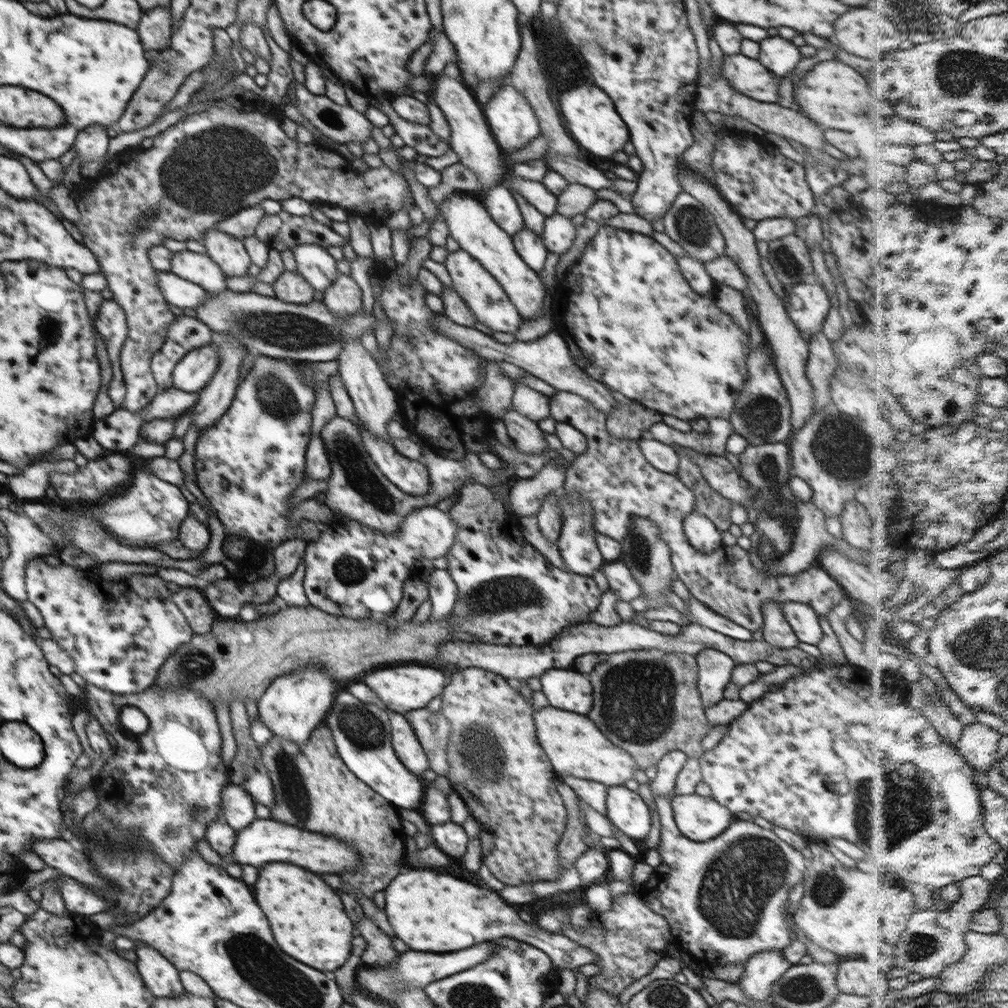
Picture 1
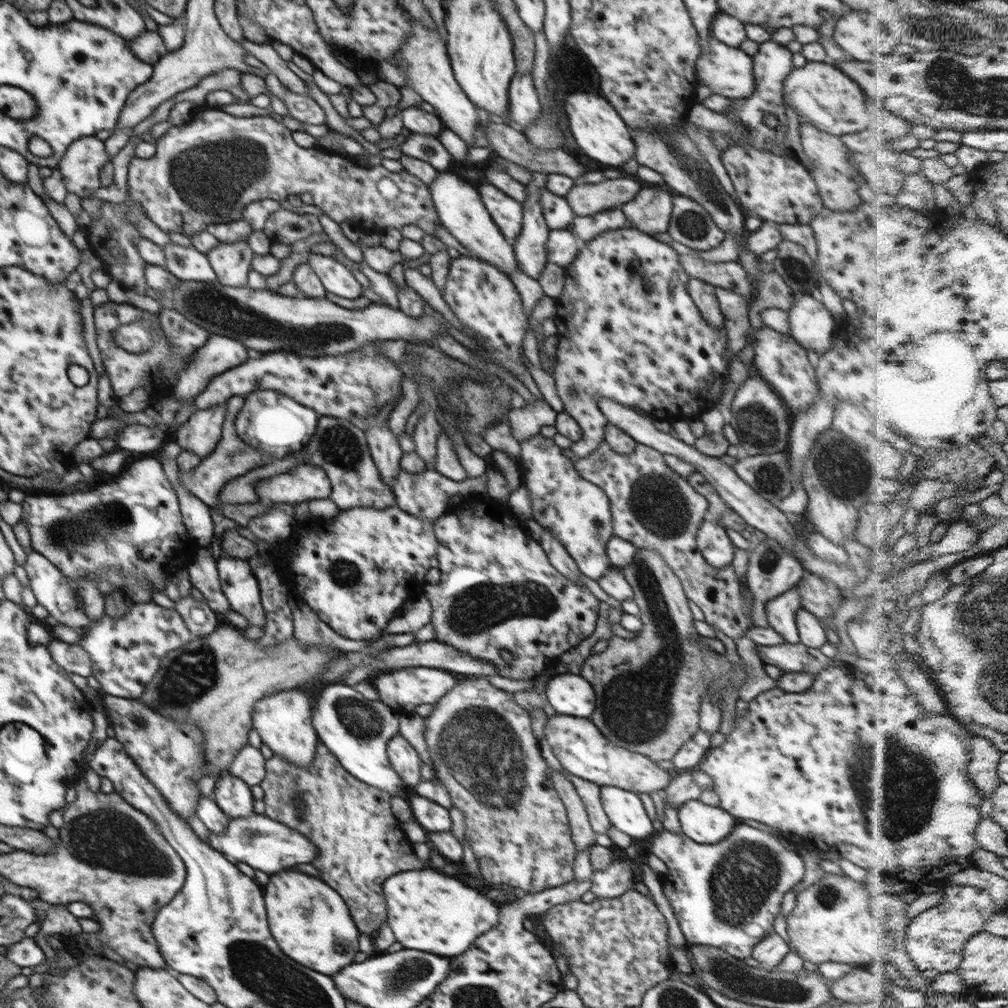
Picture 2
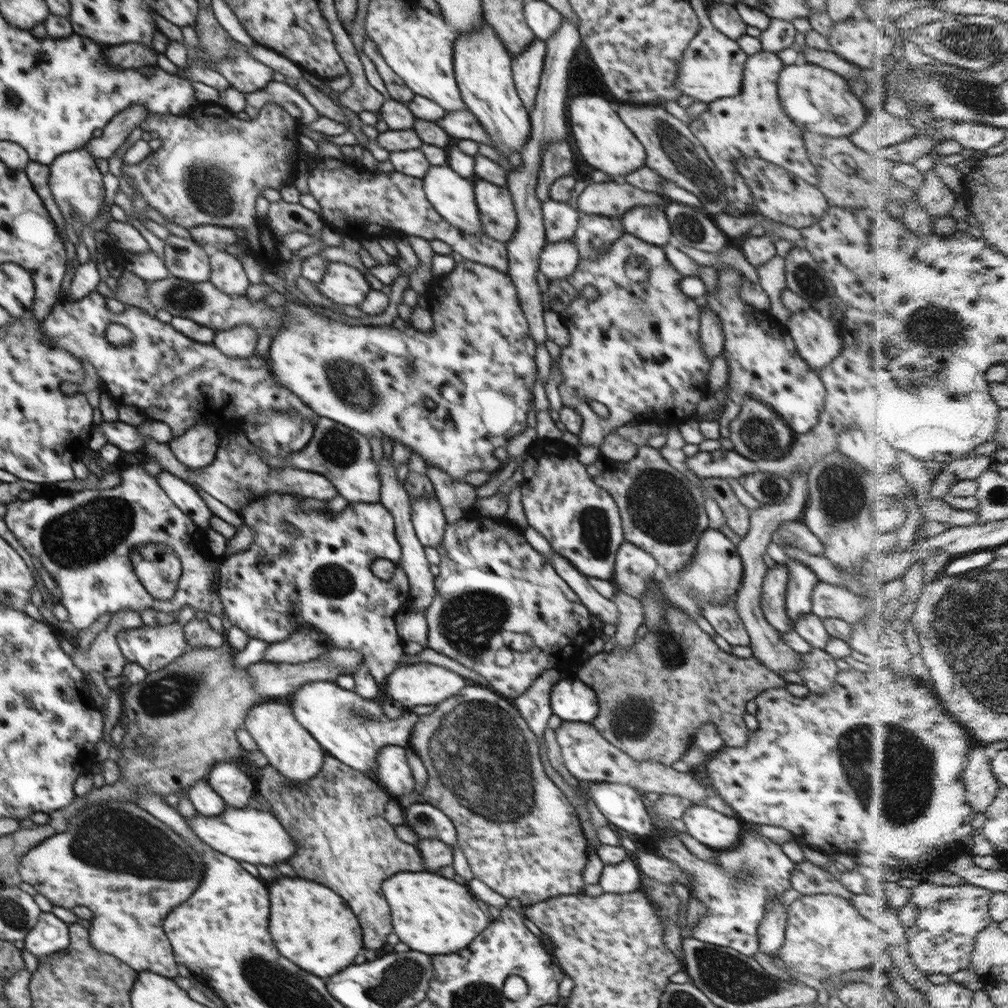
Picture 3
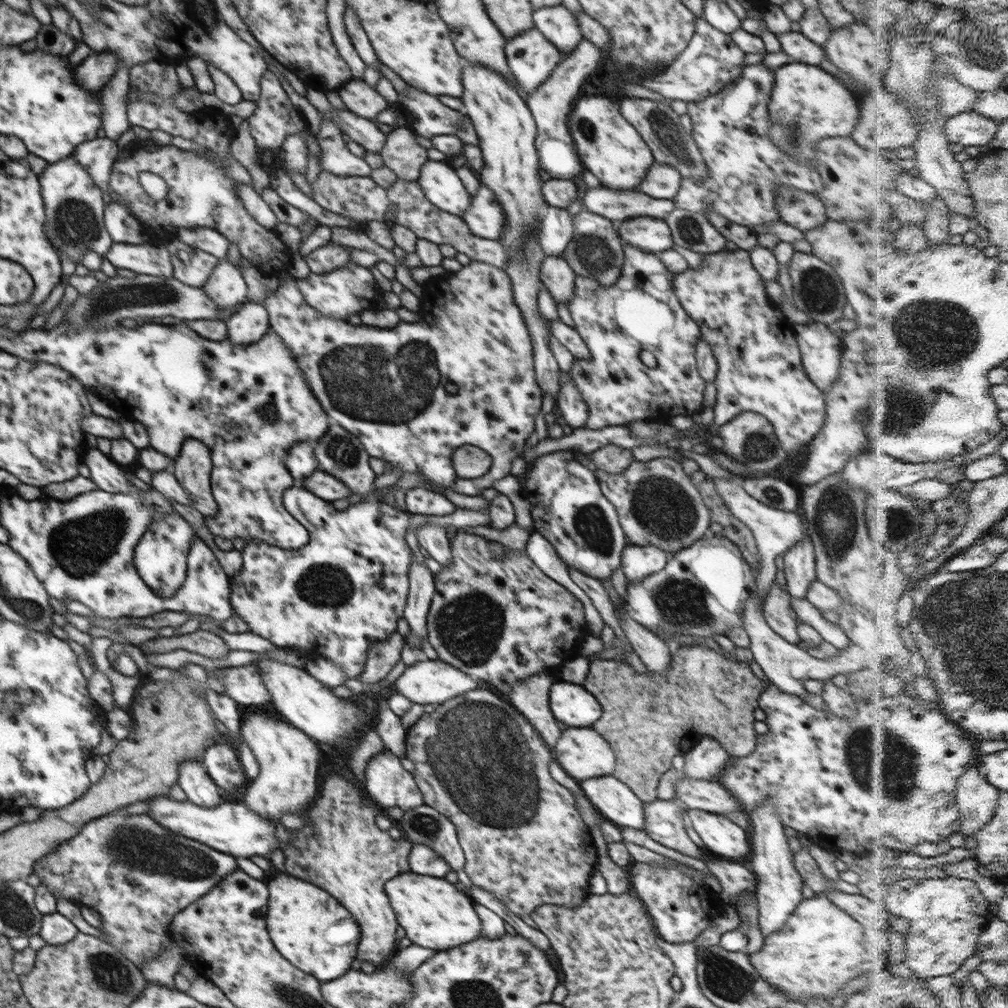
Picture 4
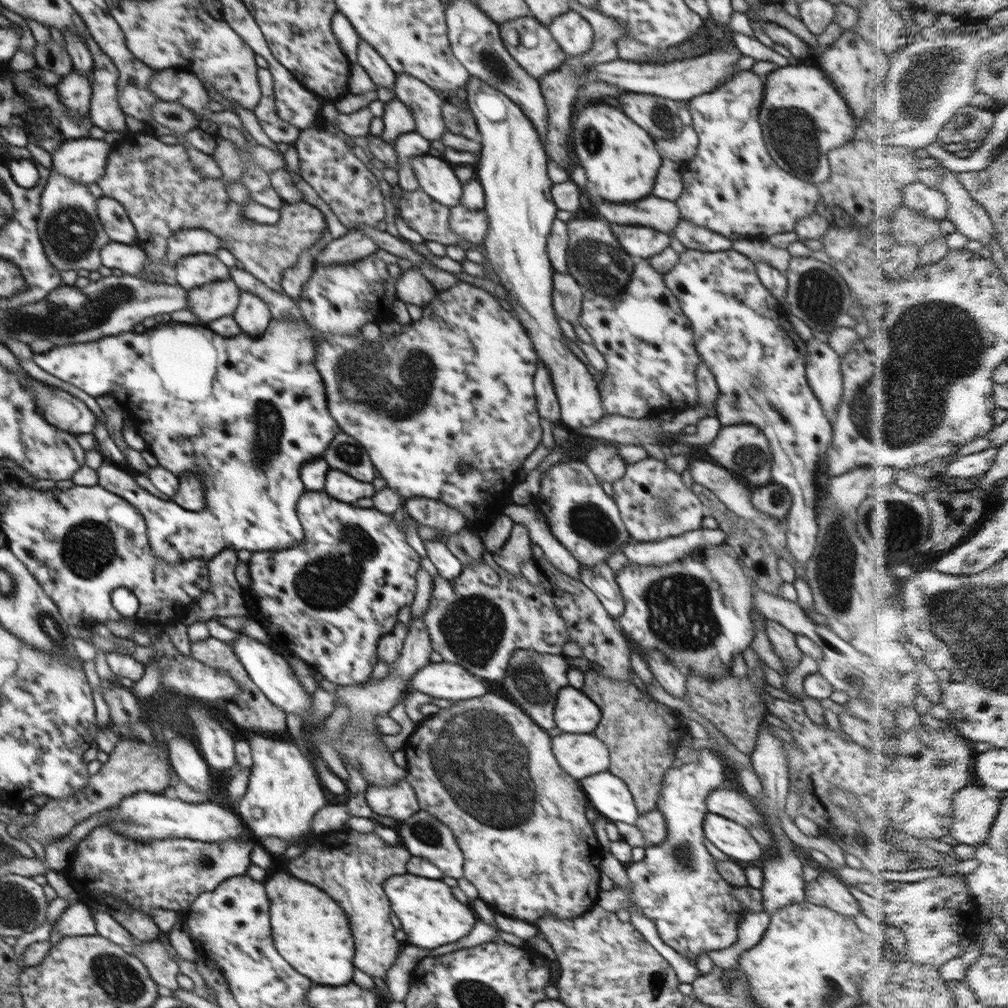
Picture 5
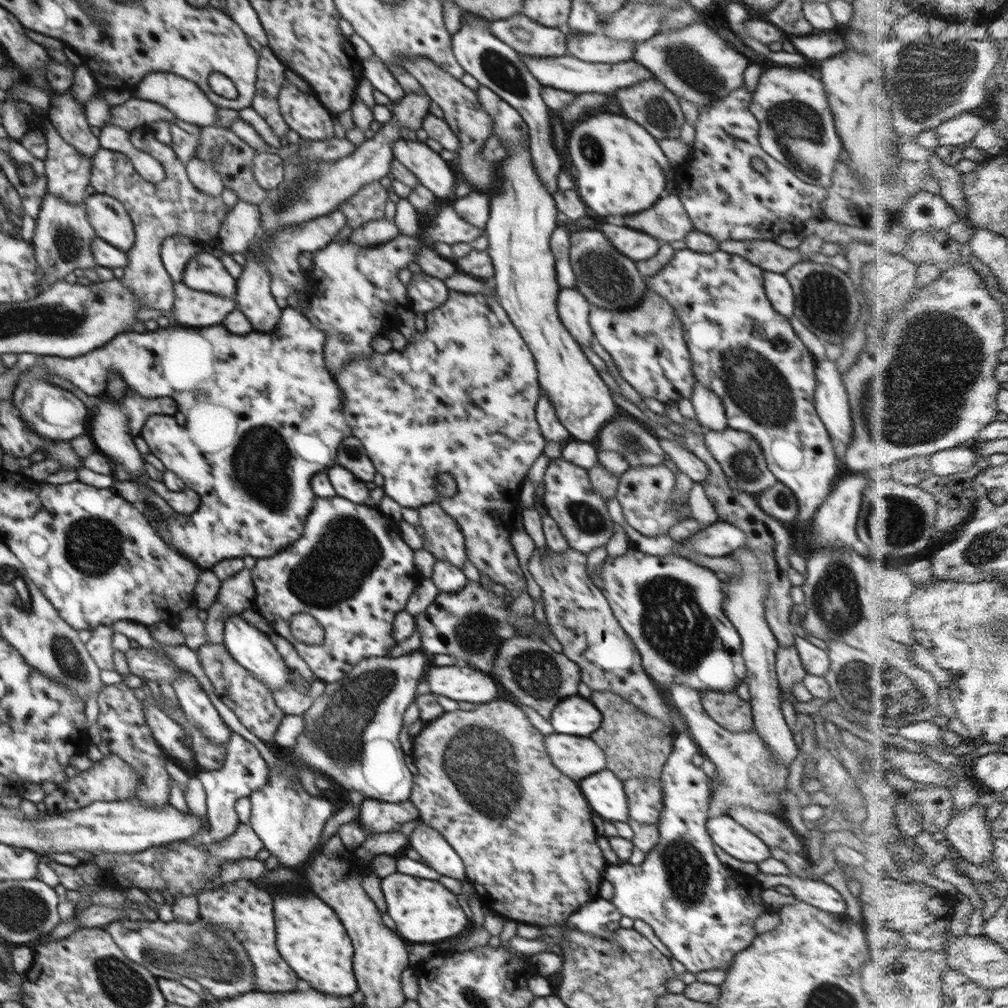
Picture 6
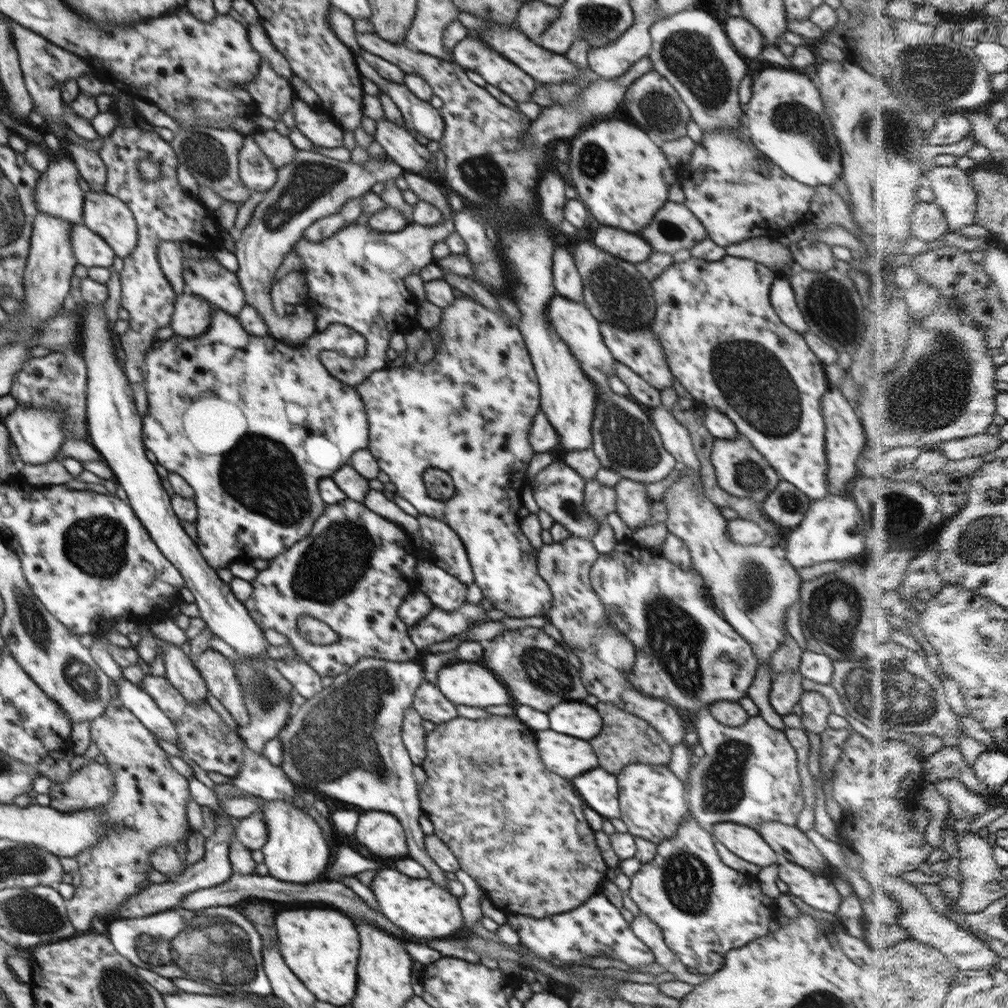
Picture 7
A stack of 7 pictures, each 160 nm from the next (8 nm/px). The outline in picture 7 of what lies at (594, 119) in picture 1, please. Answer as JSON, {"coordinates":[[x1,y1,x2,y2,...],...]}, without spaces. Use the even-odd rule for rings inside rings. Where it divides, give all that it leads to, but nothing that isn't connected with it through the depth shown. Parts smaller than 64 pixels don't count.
{"coordinates":[[610,120,610,122,587,126,570,139,572,145,568,148,567,159,570,182,574,184,577,199,580,198,586,204,588,212,604,226,612,226,612,228,620,228,620,230,632,233,638,233,642,228,646,228,650,224,652,216,669,200,670,186,677,183,675,171,658,146,659,142,653,137,653,134,648,134,636,126,630,126,620,120]]}

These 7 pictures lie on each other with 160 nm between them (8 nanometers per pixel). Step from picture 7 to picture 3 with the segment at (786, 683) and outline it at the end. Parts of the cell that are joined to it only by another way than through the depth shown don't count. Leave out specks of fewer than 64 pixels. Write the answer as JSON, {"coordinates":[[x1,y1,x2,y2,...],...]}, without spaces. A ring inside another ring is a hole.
{"coordinates":[[774,564,767,568,762,591,760,591,760,606,766,620,774,629,788,632,793,628,793,623,786,612,786,596,788,586,788,568,785,564]]}

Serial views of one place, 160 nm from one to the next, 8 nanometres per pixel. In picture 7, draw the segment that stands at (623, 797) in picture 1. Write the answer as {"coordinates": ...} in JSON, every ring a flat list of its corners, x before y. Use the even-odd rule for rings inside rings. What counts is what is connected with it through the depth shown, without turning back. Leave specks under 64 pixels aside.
{"coordinates":[[596,767,574,777,574,786,584,803,604,819,619,818,620,804,617,775]]}

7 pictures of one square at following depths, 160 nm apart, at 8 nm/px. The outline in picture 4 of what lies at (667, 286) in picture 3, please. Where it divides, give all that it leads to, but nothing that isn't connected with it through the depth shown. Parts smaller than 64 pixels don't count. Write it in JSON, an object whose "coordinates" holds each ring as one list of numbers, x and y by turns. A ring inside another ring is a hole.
{"coordinates":[[624,244,624,264,618,280,604,286,588,276,575,278,575,295,568,302,568,310,573,318,574,328,583,338,592,353,590,360,576,358,568,372,576,383,582,398,588,405,589,415,586,427,600,430,607,426,620,426,635,420,648,419,652,422,668,424,677,416,691,416,703,408,705,380,700,376,695,359,695,344,701,338,700,328,684,310,673,292,675,273,670,272,664,263,652,252,642,252,635,246],[630,292,648,294,652,300,646,304,630,304],[648,350,654,354,657,364,649,368,642,363,640,352]]}

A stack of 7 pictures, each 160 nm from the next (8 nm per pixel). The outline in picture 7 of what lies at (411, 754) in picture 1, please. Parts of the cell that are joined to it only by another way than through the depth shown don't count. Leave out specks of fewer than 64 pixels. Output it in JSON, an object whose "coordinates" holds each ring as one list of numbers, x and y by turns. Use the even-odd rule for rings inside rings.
{"coordinates":[[362,811,353,836,374,857,408,857,407,838,400,821,383,811]]}

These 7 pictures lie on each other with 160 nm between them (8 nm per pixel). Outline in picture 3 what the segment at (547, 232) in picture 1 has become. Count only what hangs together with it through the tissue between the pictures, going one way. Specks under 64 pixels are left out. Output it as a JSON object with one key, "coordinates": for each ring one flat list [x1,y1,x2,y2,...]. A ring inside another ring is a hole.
{"coordinates":[[573,239,547,242,540,253,539,271,550,278,568,279,581,258]]}

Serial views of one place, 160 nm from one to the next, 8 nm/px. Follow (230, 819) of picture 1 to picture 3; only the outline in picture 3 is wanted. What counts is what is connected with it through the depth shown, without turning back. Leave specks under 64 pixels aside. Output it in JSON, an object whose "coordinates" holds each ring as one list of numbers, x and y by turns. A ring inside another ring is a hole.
{"coordinates":[[232,761,216,763,206,779,228,807,248,807,257,790,248,774]]}

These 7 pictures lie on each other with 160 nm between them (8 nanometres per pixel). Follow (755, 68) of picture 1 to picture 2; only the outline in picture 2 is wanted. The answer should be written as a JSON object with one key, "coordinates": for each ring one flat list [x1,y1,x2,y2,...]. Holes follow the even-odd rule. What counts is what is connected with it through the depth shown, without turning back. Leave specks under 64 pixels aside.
{"coordinates":[[712,33,708,35,706,50,701,52,698,60,696,60,695,78,697,79,697,85,706,86,712,91,712,94,730,99,748,98,756,90,753,58,739,48,718,42]]}

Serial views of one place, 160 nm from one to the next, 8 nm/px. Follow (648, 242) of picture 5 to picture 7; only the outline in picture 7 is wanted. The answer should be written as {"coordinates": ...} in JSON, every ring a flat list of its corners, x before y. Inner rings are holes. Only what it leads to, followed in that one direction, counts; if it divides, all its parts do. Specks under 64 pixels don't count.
{"coordinates":[[608,226,596,230,593,243,600,250,630,263,644,262,654,252,653,248,640,238,640,234,628,234,624,230,612,230]]}

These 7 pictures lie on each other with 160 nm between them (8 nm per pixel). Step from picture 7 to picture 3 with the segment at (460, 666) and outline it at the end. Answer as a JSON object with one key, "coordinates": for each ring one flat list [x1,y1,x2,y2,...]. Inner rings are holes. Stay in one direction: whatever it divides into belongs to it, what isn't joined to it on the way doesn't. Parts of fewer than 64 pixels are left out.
{"coordinates":[[414,664,395,669,388,675,385,698,397,700,411,710,414,706,438,705,443,700,458,694,469,683,467,678,459,676,448,668,442,668,436,664]]}

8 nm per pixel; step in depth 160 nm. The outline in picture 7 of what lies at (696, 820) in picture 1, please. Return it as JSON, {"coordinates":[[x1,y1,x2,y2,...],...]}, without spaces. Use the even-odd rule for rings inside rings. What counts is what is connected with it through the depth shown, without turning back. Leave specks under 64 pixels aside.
{"coordinates":[[719,822,714,825,713,836,730,852,736,854,756,866,770,866,781,861,781,857,762,838,762,835,749,826,739,825,733,822]]}

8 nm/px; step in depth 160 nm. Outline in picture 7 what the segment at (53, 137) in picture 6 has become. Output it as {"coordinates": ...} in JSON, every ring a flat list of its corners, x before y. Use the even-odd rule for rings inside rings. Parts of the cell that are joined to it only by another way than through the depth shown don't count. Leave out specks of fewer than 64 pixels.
{"coordinates":[[65,152,65,157,51,153,48,168,36,186,35,201,39,212,80,223,83,217,84,192,78,184,79,171]]}

